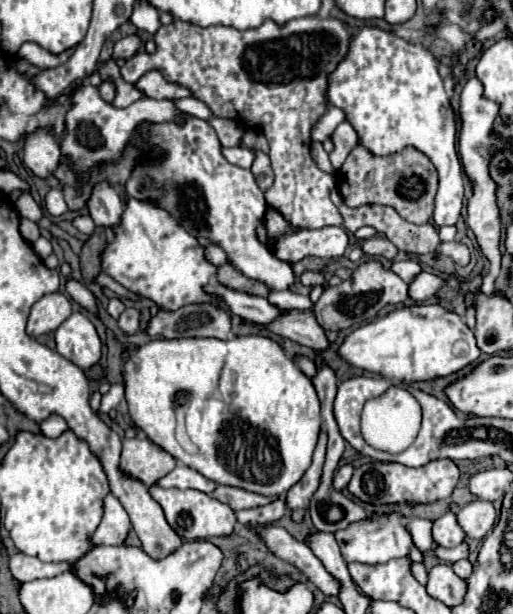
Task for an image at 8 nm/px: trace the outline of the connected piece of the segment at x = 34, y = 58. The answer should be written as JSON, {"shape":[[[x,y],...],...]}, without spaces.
{"shape":[[[26,42],[26,44],[20,46],[18,56],[26,58],[28,62],[32,62],[38,68],[50,68],[50,66],[62,66],[62,62],[66,62],[66,58],[70,58],[74,50],[76,48],[68,48],[68,50],[60,52],[60,54],[54,54],[54,52],[48,52],[44,48],[40,48],[34,42]]]}

